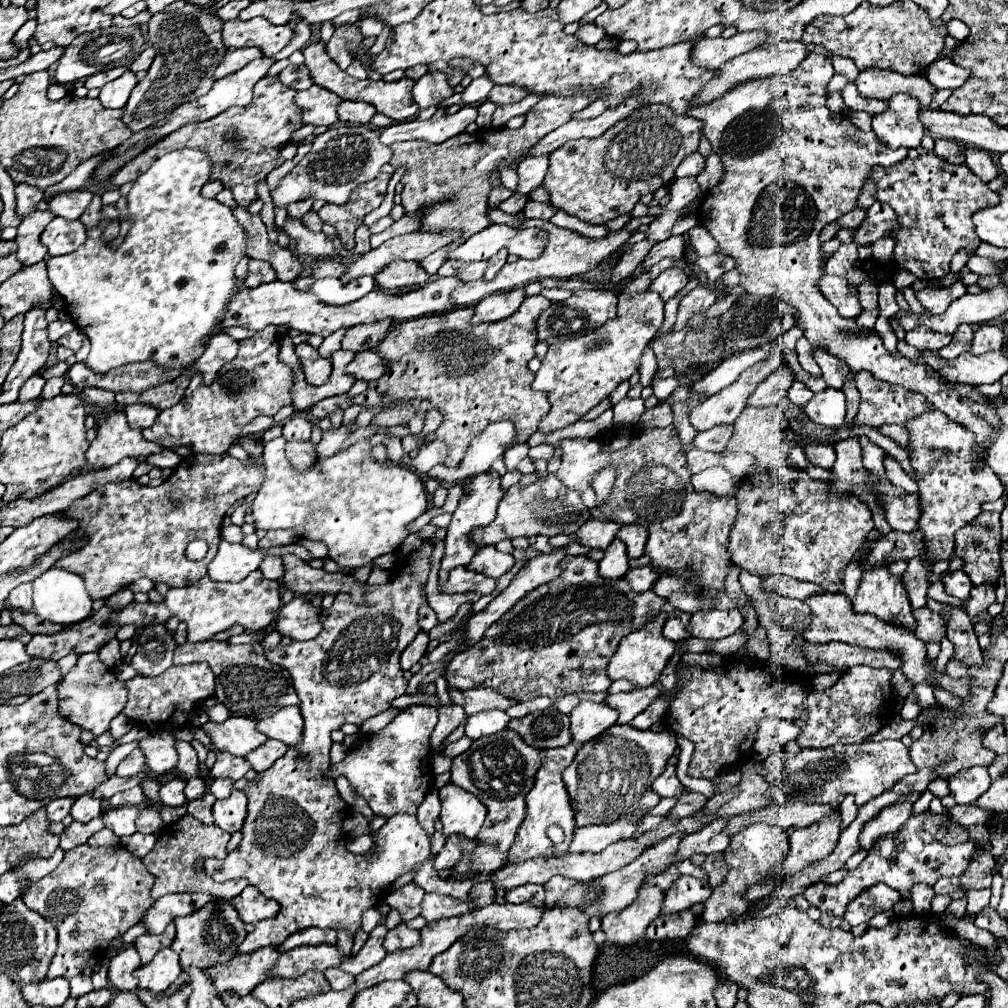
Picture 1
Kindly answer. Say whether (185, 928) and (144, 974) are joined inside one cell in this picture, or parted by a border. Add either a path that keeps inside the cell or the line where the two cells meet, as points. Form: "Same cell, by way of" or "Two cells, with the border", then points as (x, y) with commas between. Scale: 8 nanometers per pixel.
Two cells, with the border (170, 947), (172, 951), (175, 951), (177, 953), (177, 958), (179, 958), (180, 962), (180, 967), (184, 971)

